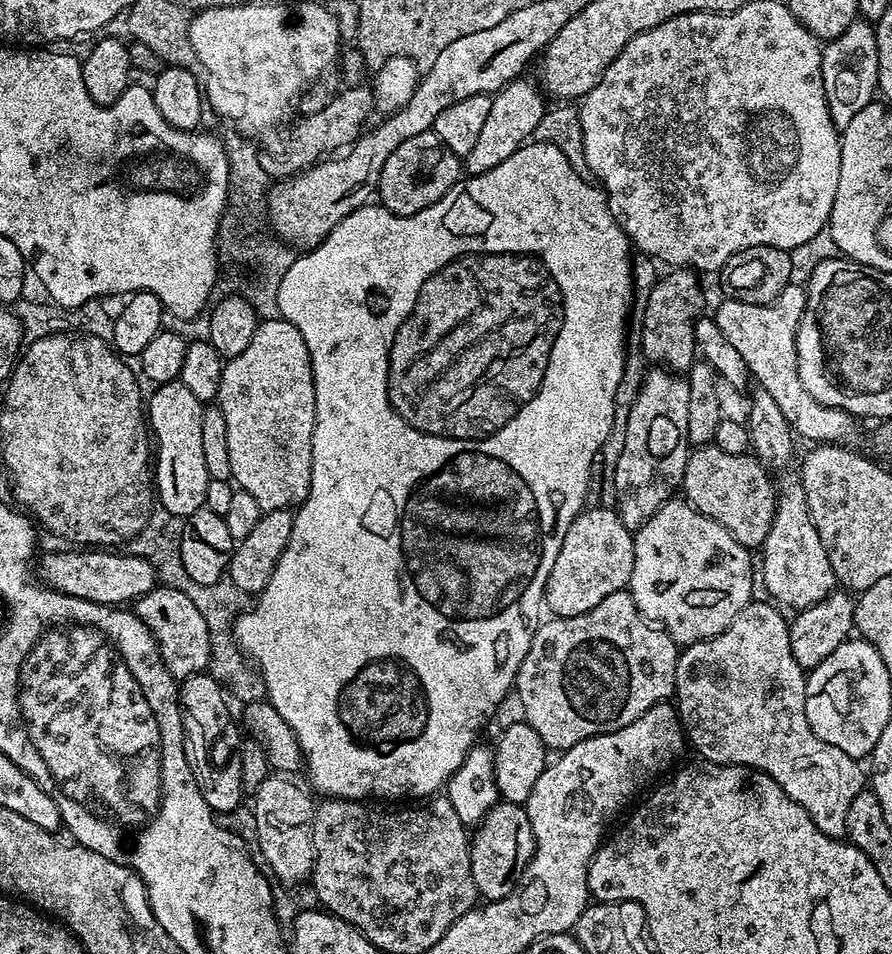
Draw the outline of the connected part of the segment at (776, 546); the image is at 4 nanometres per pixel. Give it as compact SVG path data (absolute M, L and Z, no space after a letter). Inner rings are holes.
M759 386L753 387L748 405L748 442L756 459L775 473L777 494L772 529L770 534L766 534L762 545L764 565L761 568L759 565L758 572L759 575L760 572L764 575L764 588L773 596L769 597L777 605L785 609L792 608L791 610L809 608L822 602L822 598L826 598L831 592L837 591L838 585L834 570L830 566L830 558L826 558L826 546L822 546L822 538L818 538L818 530L814 530L800 473L792 464L794 433L786 422L786 417L782 415L782 410L778 410L774 398L770 398L766 390ZM791 464L792 468L788 468Z

